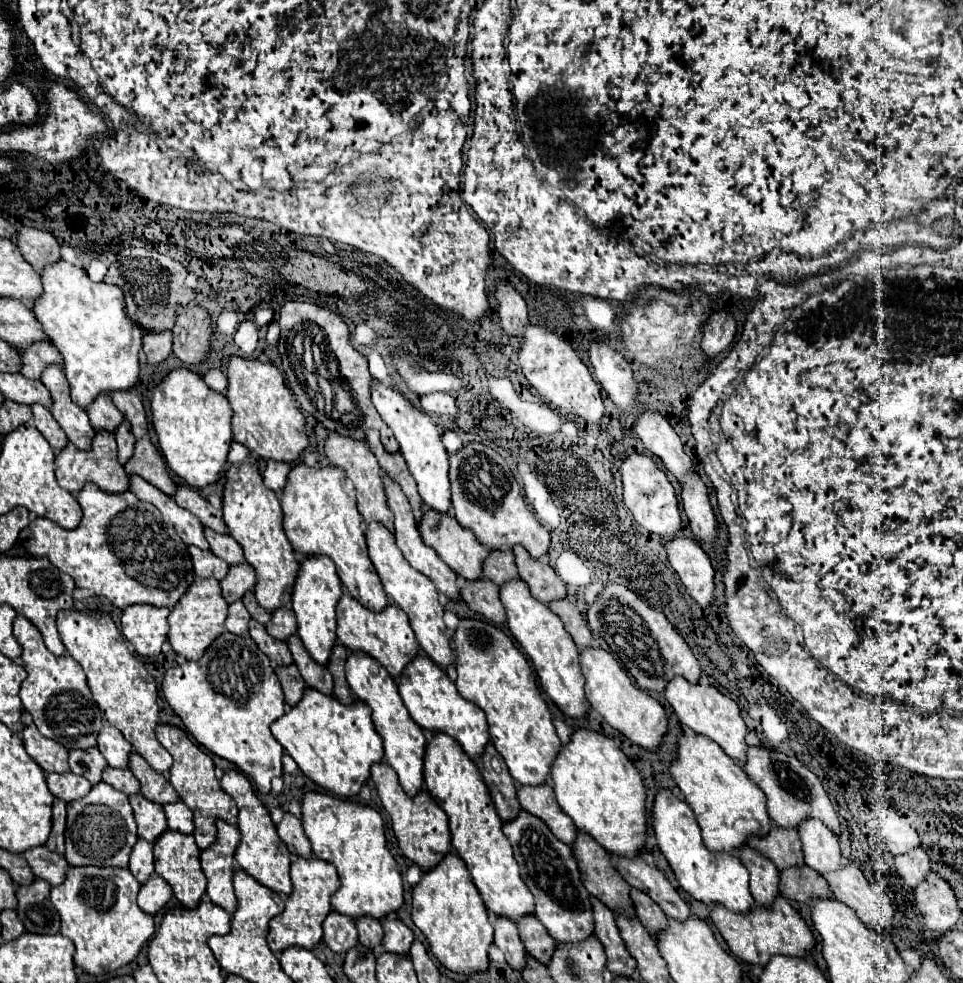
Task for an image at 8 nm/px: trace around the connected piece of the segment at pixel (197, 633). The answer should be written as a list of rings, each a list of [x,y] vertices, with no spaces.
[[[196,578],[194,586],[190,586],[190,592],[182,596],[178,606],[174,606],[168,616],[168,624],[170,624],[168,642],[172,644],[176,654],[184,656],[186,660],[198,662],[206,652],[206,648],[214,642],[214,638],[218,638],[224,632],[226,616],[228,616],[228,602],[220,594],[220,582],[214,578],[210,580]]]

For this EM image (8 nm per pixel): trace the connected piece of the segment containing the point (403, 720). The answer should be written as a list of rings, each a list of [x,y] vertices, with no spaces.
[[[350,654],[346,660],[346,680],[350,684],[350,690],[358,700],[370,706],[372,710],[372,722],[378,730],[378,734],[384,740],[384,754],[386,762],[396,770],[402,788],[408,796],[416,796],[424,786],[424,750],[426,750],[426,736],[422,728],[410,718],[400,694],[398,684],[390,674],[386,674],[384,666],[378,666],[372,658],[366,658],[366,654]]]

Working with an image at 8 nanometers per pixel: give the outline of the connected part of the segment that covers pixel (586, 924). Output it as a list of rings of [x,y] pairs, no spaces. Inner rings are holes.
[[[524,810],[518,814],[518,818],[504,824],[504,834],[514,848],[514,858],[520,864],[522,878],[536,898],[534,914],[546,926],[550,936],[560,944],[578,944],[592,936],[594,918],[590,892],[580,880],[580,870],[570,848],[564,842],[558,842],[558,838],[550,834],[548,826],[540,818],[534,818]]]

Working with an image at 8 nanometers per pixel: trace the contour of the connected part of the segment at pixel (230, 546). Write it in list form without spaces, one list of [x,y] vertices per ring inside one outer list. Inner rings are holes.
[[[210,528],[204,530],[206,534],[206,540],[210,544],[210,550],[222,558],[224,562],[228,562],[230,566],[236,566],[236,564],[244,564],[244,552],[242,548],[238,546],[238,542],[230,536],[230,534],[218,534]]]

